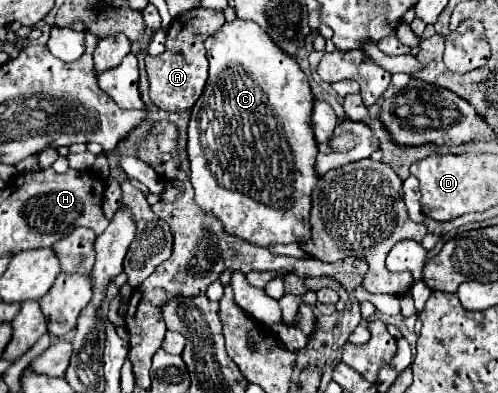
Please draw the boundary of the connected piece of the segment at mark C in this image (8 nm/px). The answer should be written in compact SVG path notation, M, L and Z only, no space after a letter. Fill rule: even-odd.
M235 18L233 22L225 22L205 44L209 78L201 98L191 110L187 142L195 202L211 210L229 234L257 246L267 248L269 244L301 244L309 240L309 194L317 184L313 170L317 142L309 126L313 94L303 70L261 26L249 20Z

